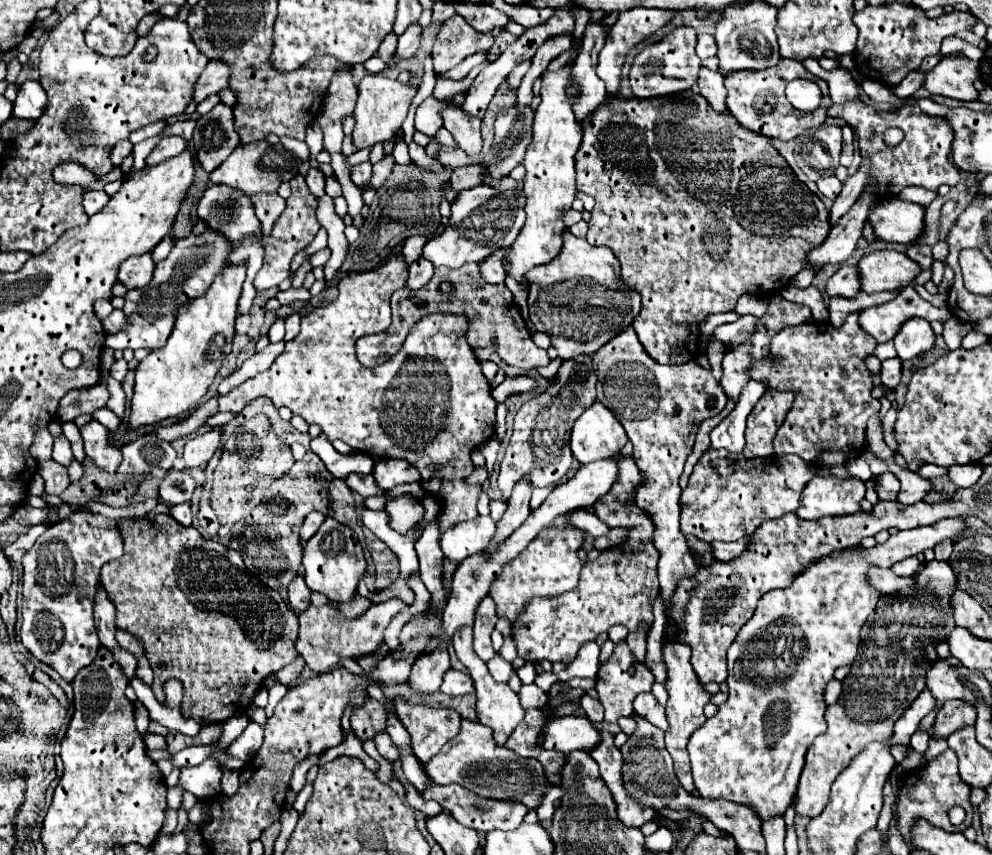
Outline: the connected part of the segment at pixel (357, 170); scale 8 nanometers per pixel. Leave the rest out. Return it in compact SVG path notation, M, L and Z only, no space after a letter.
M362 162L362 164L354 166L354 170L352 170L352 180L354 180L356 184L364 184L364 182L368 182L370 174L372 174L372 164L370 164L370 162Z

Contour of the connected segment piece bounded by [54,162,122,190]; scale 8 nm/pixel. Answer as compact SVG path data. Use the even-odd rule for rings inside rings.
M66 162L54 168L54 180L58 180L60 184L80 184L80 186L88 186L92 190L102 190L108 182L120 180L122 172L120 168L114 168L110 174L96 178L90 170L86 170L84 166L76 164L76 162Z

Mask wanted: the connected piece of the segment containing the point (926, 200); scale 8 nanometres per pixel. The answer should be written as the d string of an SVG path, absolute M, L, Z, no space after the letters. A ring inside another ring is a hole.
M906 188L900 192L900 200L910 200L910 202L918 202L922 206L928 206L934 198L938 196L938 192L934 190L924 190L924 188Z

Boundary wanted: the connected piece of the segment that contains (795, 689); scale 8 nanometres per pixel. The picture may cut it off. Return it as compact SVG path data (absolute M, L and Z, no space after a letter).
M944 518L930 526L902 530L874 548L826 556L806 568L806 572L802 572L788 588L770 590L762 596L752 620L742 626L738 638L728 648L728 700L718 706L716 716L708 718L706 724L692 734L688 744L694 784L700 798L746 804L754 808L762 820L782 814L788 808L798 788L806 750L816 736L826 732L824 688L838 666L854 662L860 644L860 628L868 614L874 612L880 598L880 592L866 580L868 568L890 568L904 558L918 556L926 548L934 548L946 538L956 538L964 528L966 522L962 518Z

